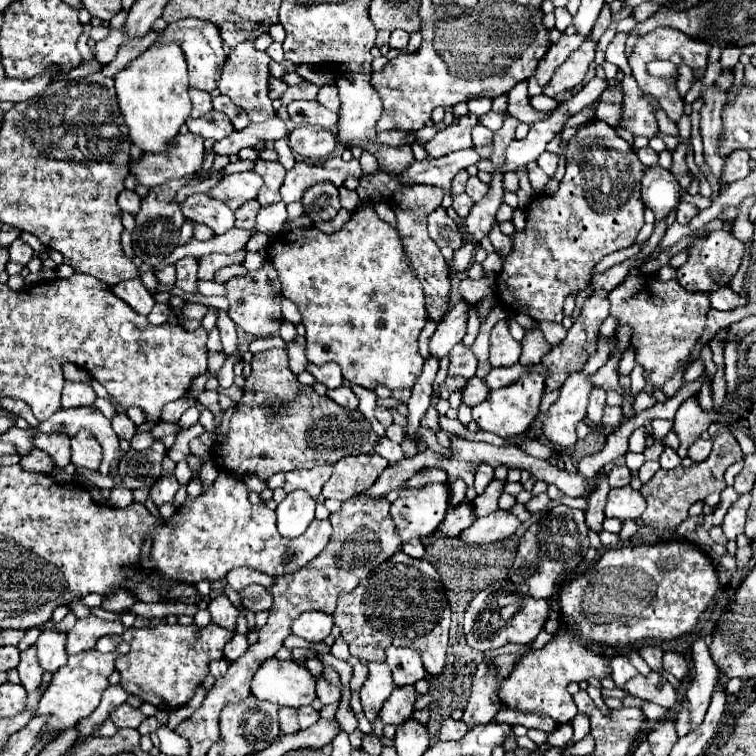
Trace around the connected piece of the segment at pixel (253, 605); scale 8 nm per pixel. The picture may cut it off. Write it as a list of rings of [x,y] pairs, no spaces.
[[[248,585],[240,591],[240,597],[242,597],[242,603],[246,609],[258,613],[258,611],[268,611],[272,607],[272,597],[270,593],[260,587],[260,585]]]

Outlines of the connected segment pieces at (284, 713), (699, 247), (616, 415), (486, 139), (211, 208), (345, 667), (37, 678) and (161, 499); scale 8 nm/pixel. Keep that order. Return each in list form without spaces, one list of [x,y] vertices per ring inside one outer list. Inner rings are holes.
[[[280,707],[280,729],[282,729],[282,733],[296,733],[300,729],[296,709]]]
[[[712,231],[702,239],[696,239],[692,243],[690,249],[690,257],[688,261],[676,271],[676,279],[678,283],[686,289],[686,291],[702,291],[702,293],[710,293],[716,291],[720,285],[728,285],[730,279],[734,277],[734,273],[740,267],[740,259],[744,253],[744,245],[742,241],[738,241],[730,231]]]
[[[604,407],[604,415],[602,415],[602,423],[606,427],[618,427],[622,421],[622,407]]]
[[[476,125],[476,129],[472,129],[472,141],[474,141],[474,147],[484,147],[492,143],[492,131],[486,129],[484,125]]]
[[[206,193],[190,195],[180,207],[186,219],[204,223],[212,227],[214,233],[226,233],[234,227],[234,211],[220,199],[214,199]]]
[[[332,659],[332,665],[338,669],[342,685],[350,685],[350,679],[352,679],[352,667],[350,667],[346,661],[338,661],[338,659]]]
[[[32,645],[20,653],[20,665],[16,667],[24,689],[32,691],[42,683],[43,670],[37,658],[37,647]]]
[[[174,475],[162,477],[162,479],[158,479],[158,481],[154,483],[154,487],[152,487],[152,491],[150,491],[150,499],[154,501],[156,507],[160,507],[160,505],[164,505],[164,503],[172,503],[178,487],[180,487],[180,483],[176,481]]]

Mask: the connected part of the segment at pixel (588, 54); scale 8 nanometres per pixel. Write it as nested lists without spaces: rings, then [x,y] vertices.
[[[586,39],[570,57],[564,65],[560,65],[560,69],[556,69],[556,73],[552,75],[552,79],[548,81],[548,85],[544,87],[544,95],[548,97],[556,97],[558,93],[562,91],[568,91],[572,89],[574,85],[582,83],[586,71],[588,71],[588,65],[594,61],[594,49],[596,45]]]

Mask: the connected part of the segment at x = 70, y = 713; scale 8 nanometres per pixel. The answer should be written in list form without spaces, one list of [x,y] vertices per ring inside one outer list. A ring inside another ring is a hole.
[[[122,641],[120,649],[116,653],[106,653],[104,655],[104,653],[100,653],[96,649],[90,649],[90,651],[78,653],[78,655],[70,655],[68,663],[54,673],[54,677],[52,677],[46,693],[40,699],[38,709],[36,709],[36,715],[48,715],[50,717],[46,721],[46,725],[44,725],[44,729],[40,731],[40,735],[50,733],[50,731],[66,731],[66,729],[74,727],[80,719],[88,717],[98,707],[104,689],[110,685],[108,677],[116,669],[114,667],[116,657],[124,655],[128,651],[130,651],[130,645]]]

